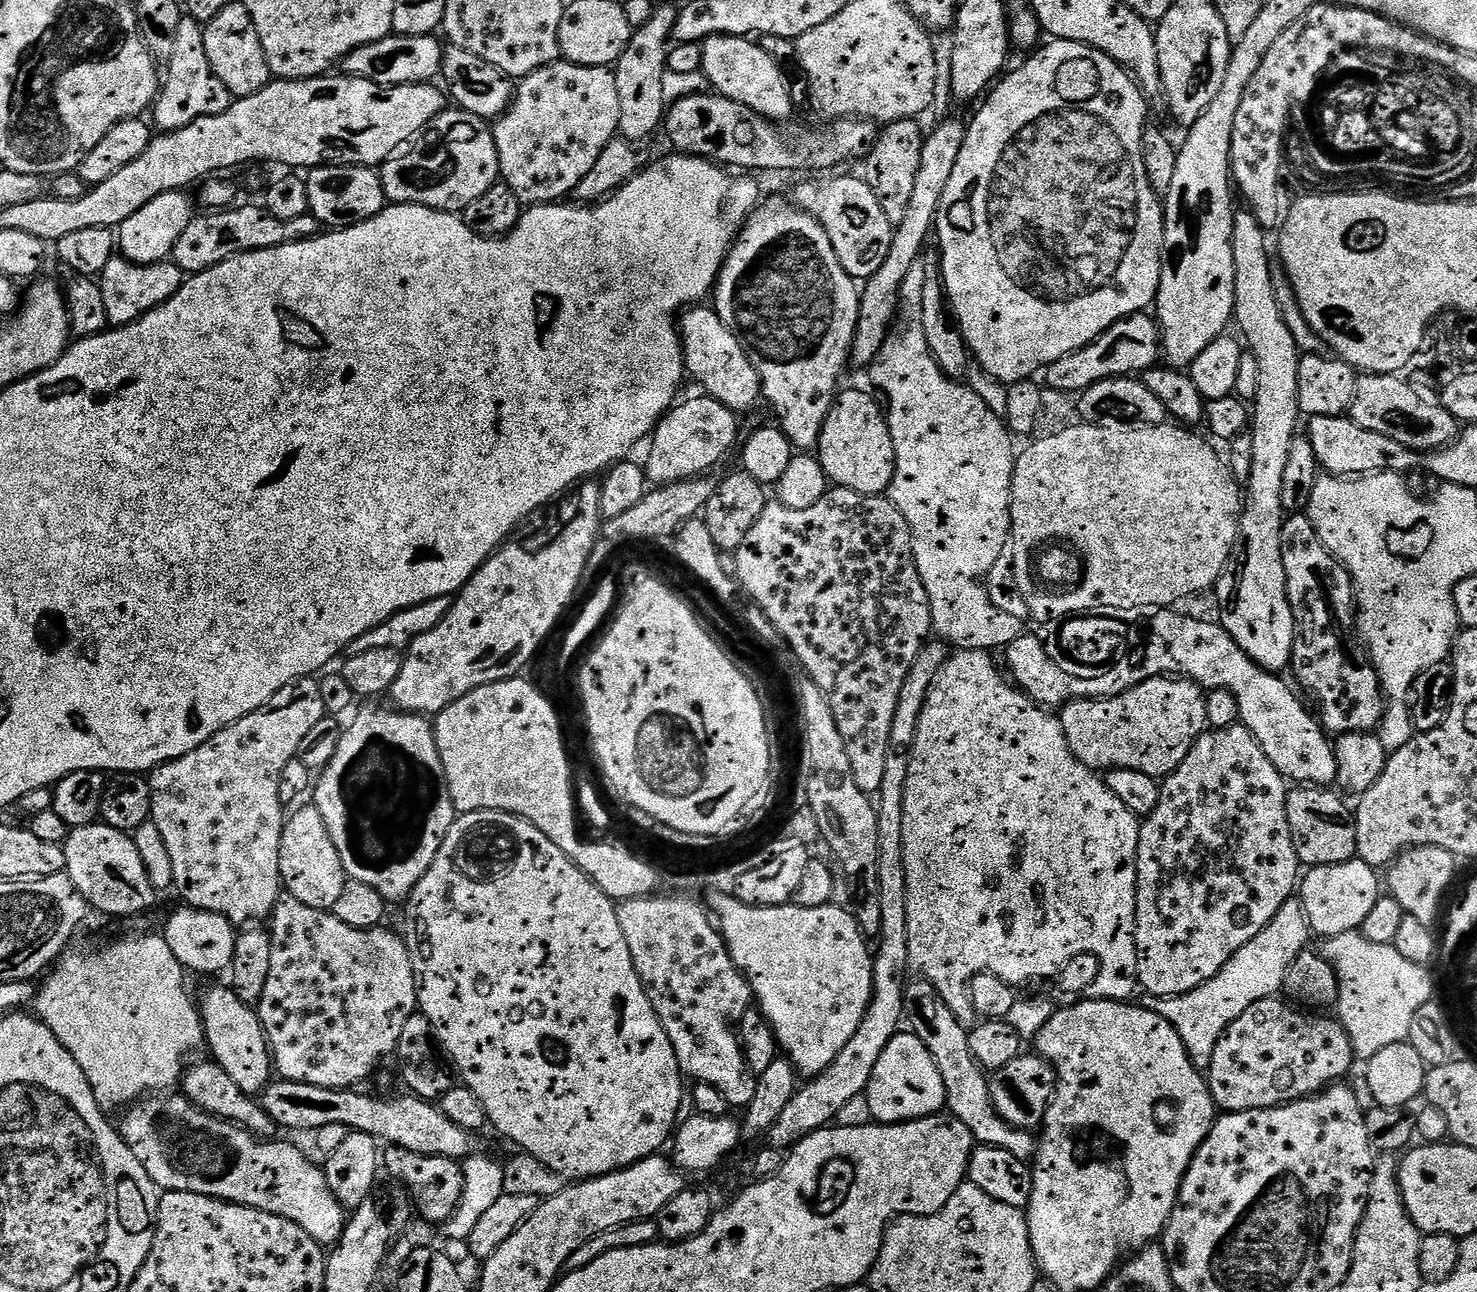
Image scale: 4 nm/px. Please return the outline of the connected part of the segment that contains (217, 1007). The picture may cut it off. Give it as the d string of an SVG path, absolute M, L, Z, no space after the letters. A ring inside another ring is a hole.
M230 986L212 988L199 1001L200 1017L204 1023L204 1039L207 1051L212 1051L211 1059L230 1074L236 1085L249 1094L263 1093L274 1076L272 1049L260 1021L257 1009L242 1002Z

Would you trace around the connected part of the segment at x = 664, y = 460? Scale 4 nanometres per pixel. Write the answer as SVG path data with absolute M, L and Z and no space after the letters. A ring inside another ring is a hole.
M699 394L693 400L677 403L668 409L668 412L656 426L655 432L650 437L648 448L648 464L646 463L646 475L653 485L663 486L675 484L679 480L695 480L697 476L703 476L713 471L715 464L720 464L728 456L728 451L736 444L736 435L740 428L736 425L737 413L730 411L722 402L715 400L713 396Z

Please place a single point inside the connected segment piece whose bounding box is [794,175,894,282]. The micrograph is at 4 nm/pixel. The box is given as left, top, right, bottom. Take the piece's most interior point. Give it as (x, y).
(858, 229)

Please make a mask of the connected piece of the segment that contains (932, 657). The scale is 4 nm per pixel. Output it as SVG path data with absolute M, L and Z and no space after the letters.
M932 640L924 645L898 698L898 707L891 722L890 746L886 752L885 777L878 793L878 882L881 887L882 926L878 943L874 948L872 961L872 997L868 1003L866 1014L862 1018L862 1026L854 1030L854 1038L842 1046L842 1054L830 1062L825 1072L813 1076L805 1086L797 1087L794 1098L790 1098L786 1110L778 1114L778 1122L774 1122L768 1131L766 1140L773 1148L790 1150L802 1138L814 1134L819 1128L827 1128L833 1123L842 1110L853 1098L865 1095L868 1091L870 1074L874 1074L874 1066L878 1066L878 1058L882 1058L882 1050L890 1046L902 1028L904 1020L904 990L910 973L910 922L906 914L906 876L905 856L902 846L902 802L905 801L906 778L909 777L909 758L911 756L921 711L932 683L948 661L949 645L945 641Z

